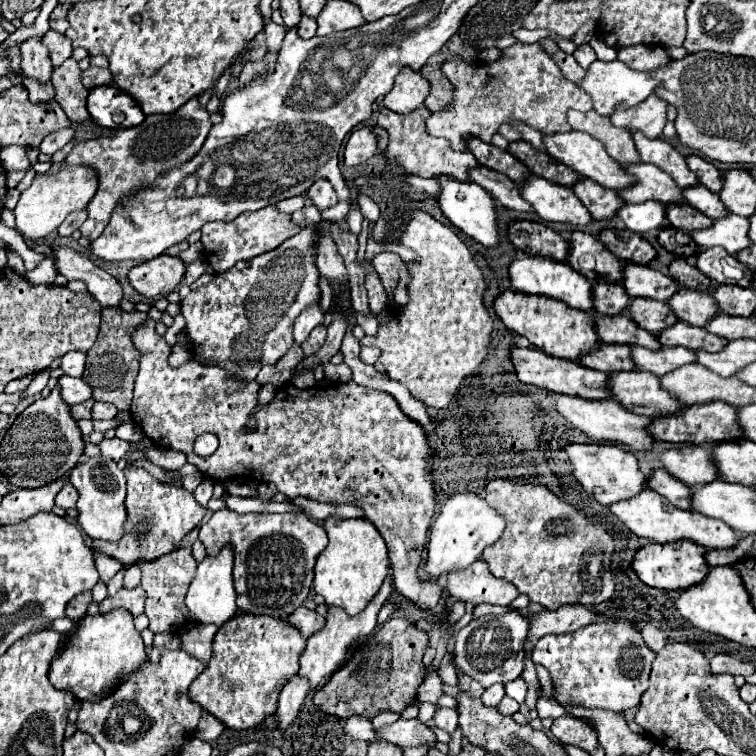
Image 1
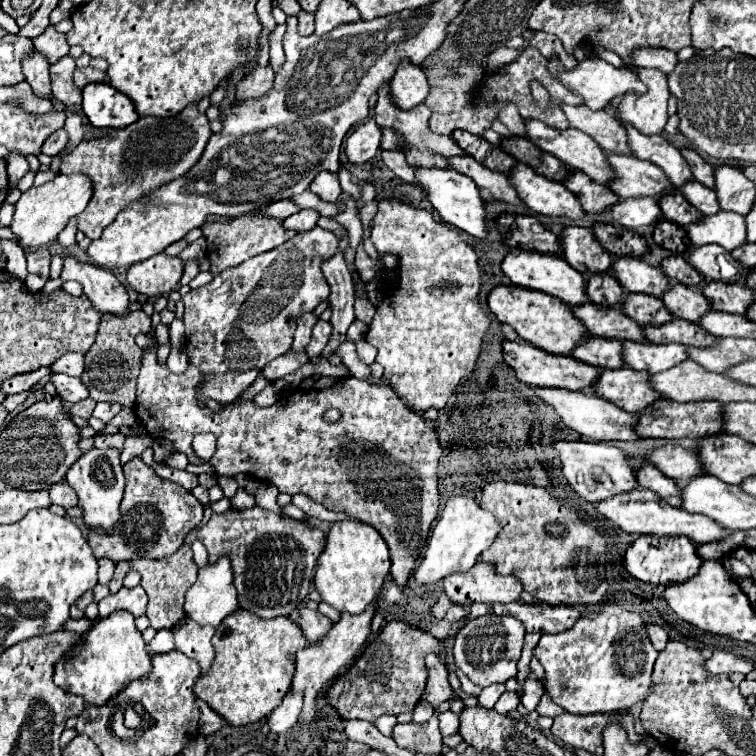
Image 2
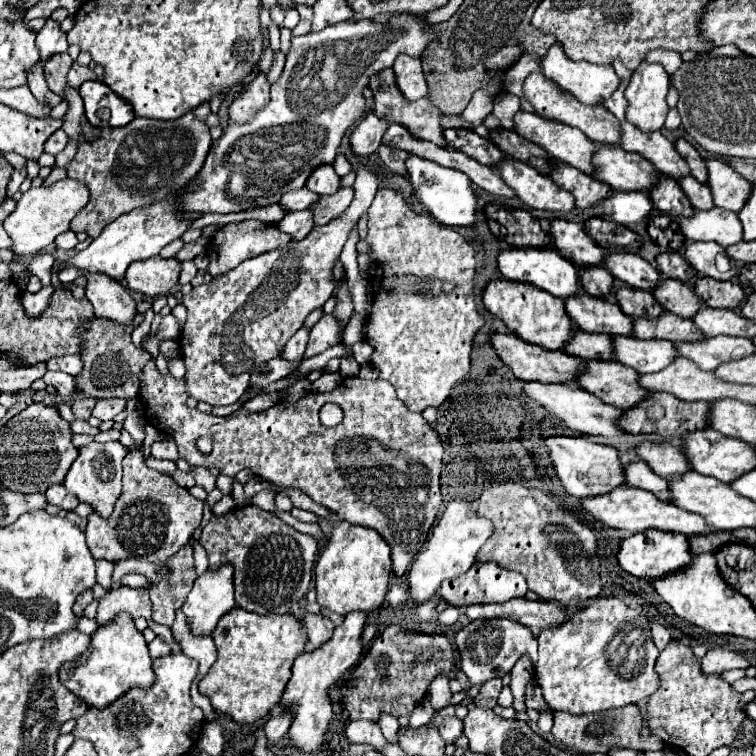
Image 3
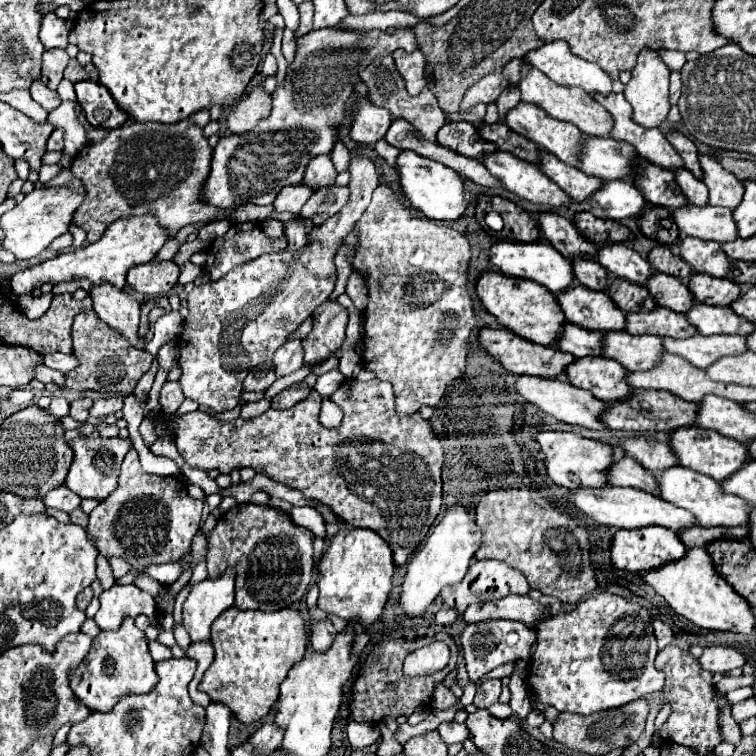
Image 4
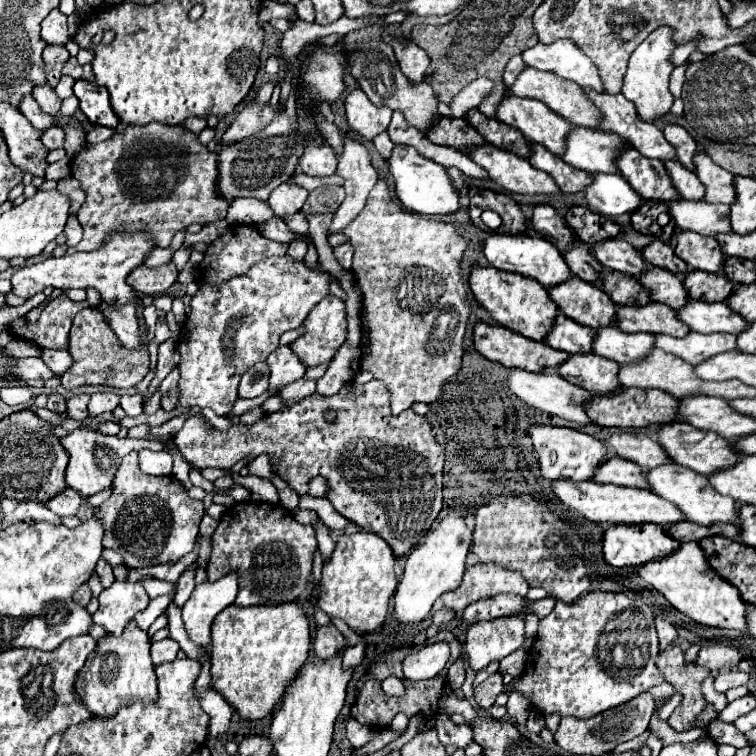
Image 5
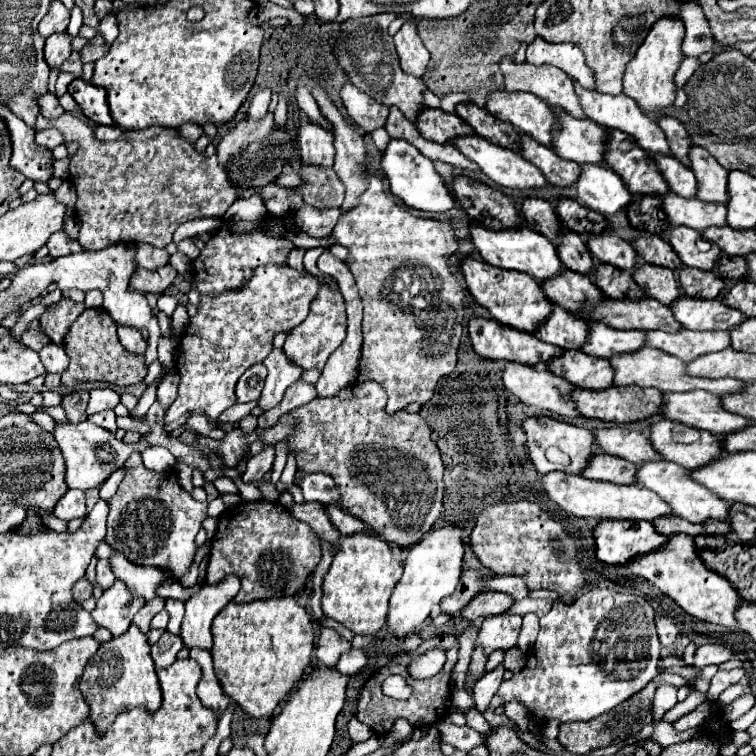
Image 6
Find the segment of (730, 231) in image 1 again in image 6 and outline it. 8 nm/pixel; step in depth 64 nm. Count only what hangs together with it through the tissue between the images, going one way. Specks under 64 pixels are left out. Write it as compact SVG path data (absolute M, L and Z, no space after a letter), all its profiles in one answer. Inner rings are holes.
M674 192L664 196L664 212L672 226L682 224L702 232L708 226L724 226L726 224L726 206L710 204L698 198L682 198Z

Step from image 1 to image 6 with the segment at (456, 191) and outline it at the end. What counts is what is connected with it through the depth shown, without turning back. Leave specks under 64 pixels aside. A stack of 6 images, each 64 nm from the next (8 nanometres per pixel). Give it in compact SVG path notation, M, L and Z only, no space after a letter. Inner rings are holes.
M392 138L386 146L386 150L382 152L380 166L390 182L390 192L394 196L398 196L406 206L418 208L418 210L428 210L428 212L444 212L454 206L454 198L450 196L442 176L434 170L432 160L428 160L426 156L420 156L420 152L416 152L416 148L412 148L412 144Z

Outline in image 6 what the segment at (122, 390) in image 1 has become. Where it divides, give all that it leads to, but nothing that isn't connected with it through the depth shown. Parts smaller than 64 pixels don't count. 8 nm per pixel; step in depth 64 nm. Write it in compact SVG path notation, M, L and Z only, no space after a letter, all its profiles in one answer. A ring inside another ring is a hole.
M84 310L76 322L70 326L66 338L64 338L64 350L70 358L70 366L62 374L62 386L74 386L80 382L94 382L94 380L104 380L112 382L118 386L128 386L144 380L146 376L146 366L144 366L144 356L136 356L128 352L116 334L116 324L108 316L108 312L100 310Z

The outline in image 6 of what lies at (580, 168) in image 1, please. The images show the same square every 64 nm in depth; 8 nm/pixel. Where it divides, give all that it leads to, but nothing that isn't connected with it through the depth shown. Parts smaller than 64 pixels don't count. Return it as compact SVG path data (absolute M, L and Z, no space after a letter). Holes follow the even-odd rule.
M494 90L488 94L486 110L492 116L520 128L520 132L532 136L540 144L552 146L550 130L552 130L554 114L550 106L538 96L532 96L528 92Z

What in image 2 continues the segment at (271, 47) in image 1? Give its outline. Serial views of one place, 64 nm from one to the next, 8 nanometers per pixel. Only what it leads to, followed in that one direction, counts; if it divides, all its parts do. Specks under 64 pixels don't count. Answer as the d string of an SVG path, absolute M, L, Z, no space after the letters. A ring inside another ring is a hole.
M276 26L276 30L270 34L270 66L274 74L284 64L284 52L282 52L282 36L286 32L286 26Z

